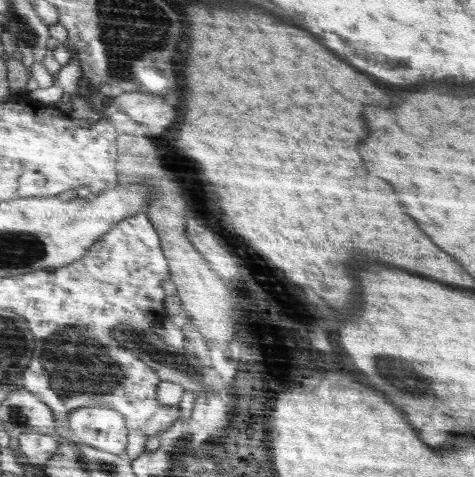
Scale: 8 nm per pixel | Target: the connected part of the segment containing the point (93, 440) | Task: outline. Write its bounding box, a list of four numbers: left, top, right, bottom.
[68,407,129,456]

